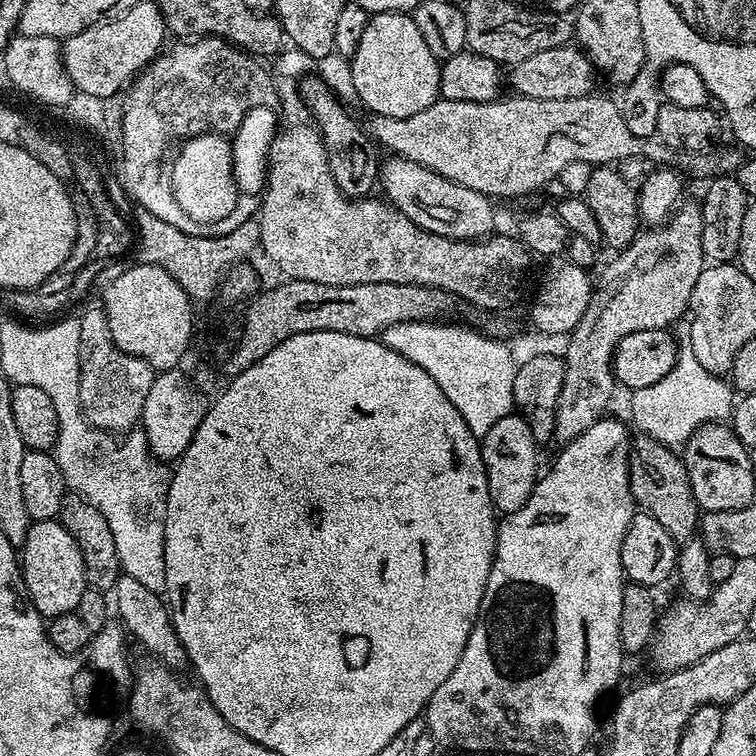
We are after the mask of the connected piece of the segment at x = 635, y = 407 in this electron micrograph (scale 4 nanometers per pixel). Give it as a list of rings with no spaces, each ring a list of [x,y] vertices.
[[[687,346],[681,347],[677,351],[676,361],[670,374],[658,378],[658,382],[654,382],[654,386],[642,386],[635,389],[629,396],[632,396],[628,400],[628,408],[632,411],[633,421],[631,420],[631,423],[633,425],[636,423],[643,435],[654,438],[673,450],[683,449],[684,443],[700,428],[727,421],[732,416],[734,407],[734,389],[731,383],[721,376],[710,374],[710,370],[706,370],[706,366],[702,366],[702,362],[698,362],[698,358],[694,358],[692,349]]]

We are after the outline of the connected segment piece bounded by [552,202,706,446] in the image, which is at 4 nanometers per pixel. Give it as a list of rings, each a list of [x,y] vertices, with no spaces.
[[[681,203],[675,212],[655,230],[641,231],[632,241],[629,248],[621,248],[616,256],[604,268],[600,276],[600,284],[595,285],[589,305],[585,313],[570,335],[567,337],[568,349],[562,352],[564,361],[564,381],[558,394],[556,407],[556,425],[552,431],[555,443],[563,446],[570,443],[578,434],[590,430],[594,422],[605,415],[608,403],[612,400],[612,391],[618,388],[616,375],[612,373],[612,355],[616,353],[618,342],[626,338],[626,334],[634,334],[638,330],[667,329],[680,315],[688,312],[690,294],[694,294],[694,282],[698,282],[698,274],[706,266],[702,250],[702,234],[704,233],[704,209],[699,203]]]

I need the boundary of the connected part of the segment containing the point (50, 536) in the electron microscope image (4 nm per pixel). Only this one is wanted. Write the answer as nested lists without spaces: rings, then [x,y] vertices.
[[[59,519],[32,522],[18,559],[28,596],[41,616],[51,618],[76,611],[86,587],[82,550],[78,550],[78,542],[74,542]]]

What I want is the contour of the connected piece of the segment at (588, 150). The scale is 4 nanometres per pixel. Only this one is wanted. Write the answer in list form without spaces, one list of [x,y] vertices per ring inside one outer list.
[[[515,94],[486,102],[462,102],[461,100],[436,99],[426,110],[410,114],[410,118],[390,118],[373,115],[371,135],[381,149],[389,148],[389,153],[401,156],[415,164],[426,166],[442,178],[450,178],[455,184],[466,186],[478,194],[489,198],[496,196],[528,196],[548,184],[563,168],[571,164],[587,166],[612,166],[615,160],[628,160],[631,156],[645,156],[656,166],[675,166],[685,177],[707,182],[718,176],[731,176],[739,170],[746,156],[739,147],[717,146],[706,152],[677,152],[666,146],[659,138],[649,138],[630,134],[626,118],[622,118],[619,103],[608,96],[589,94],[578,98],[526,98]]]

